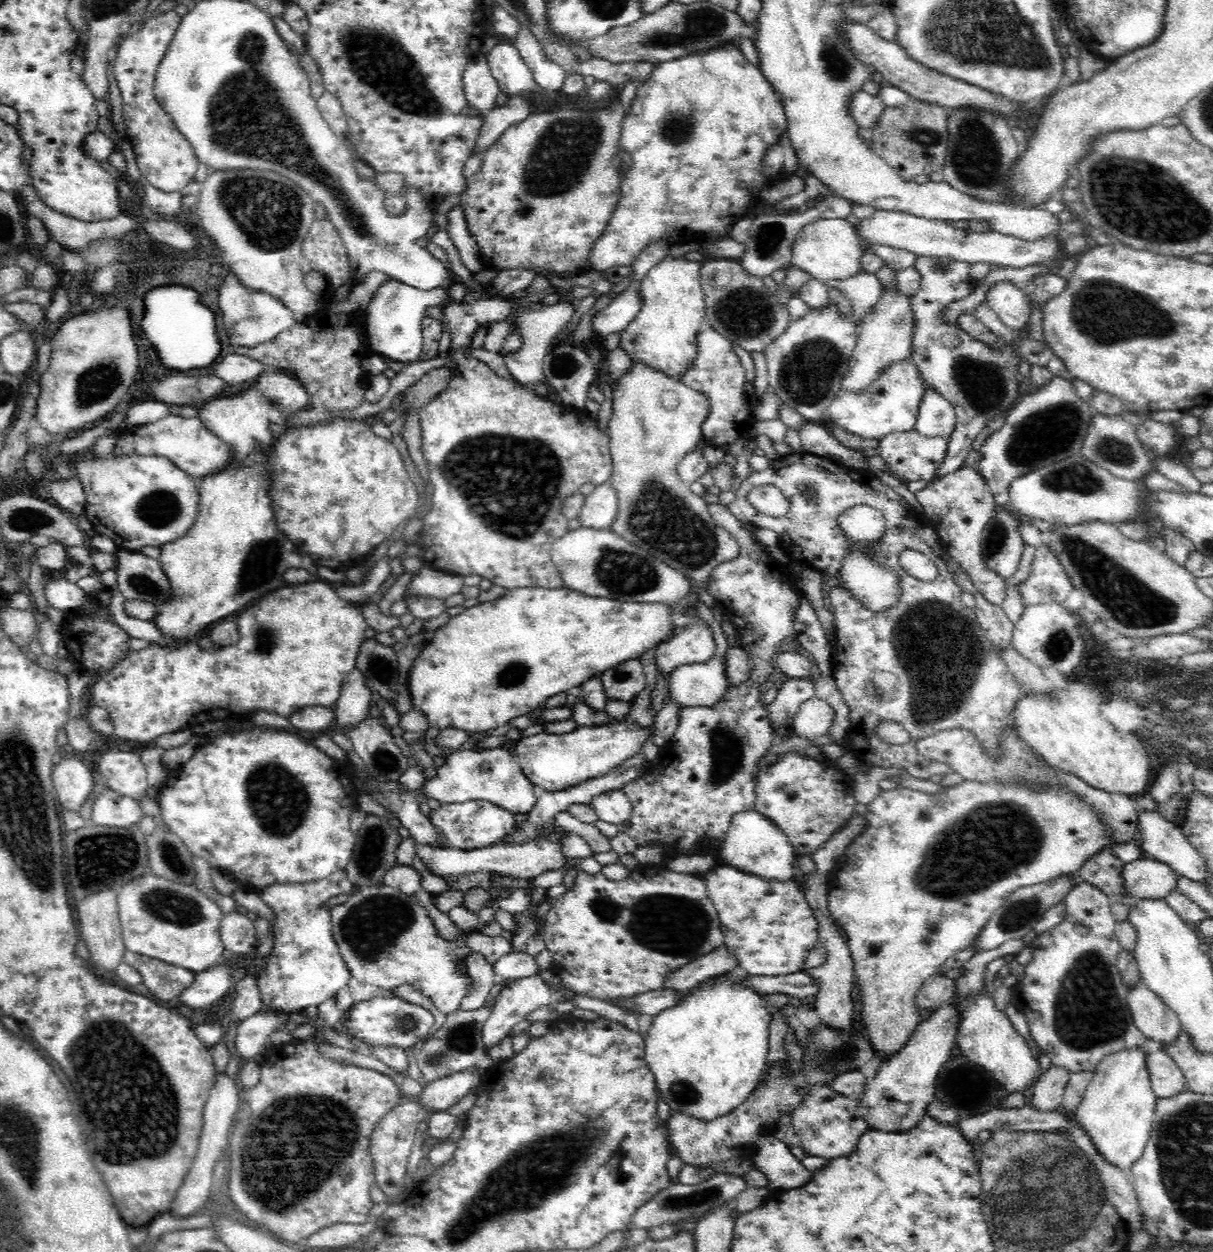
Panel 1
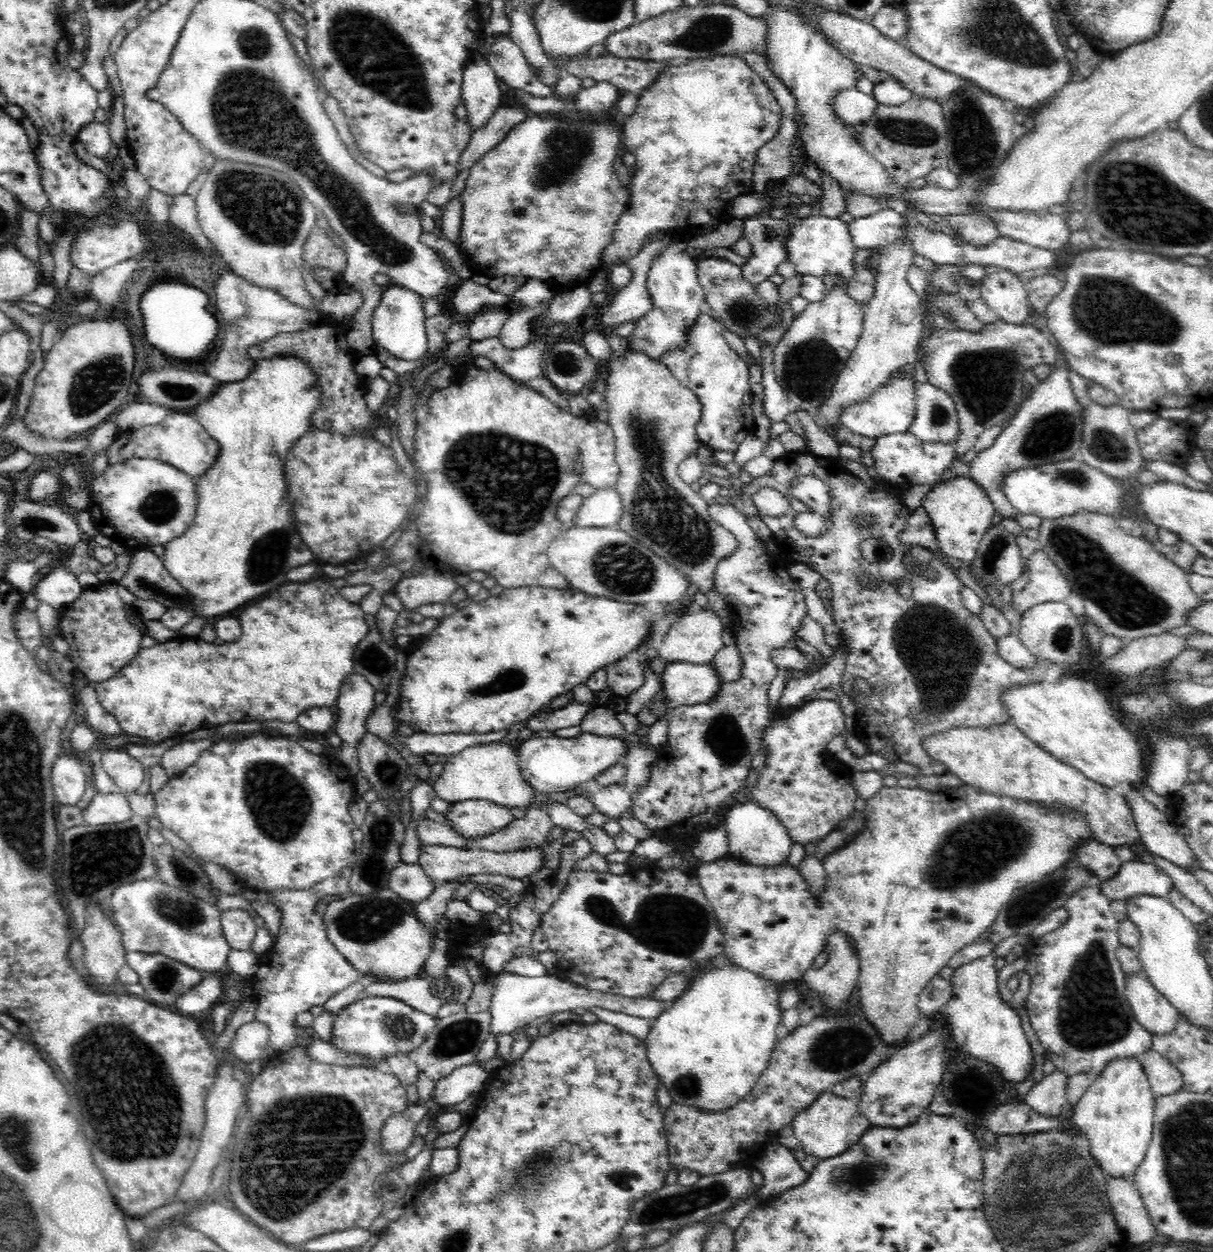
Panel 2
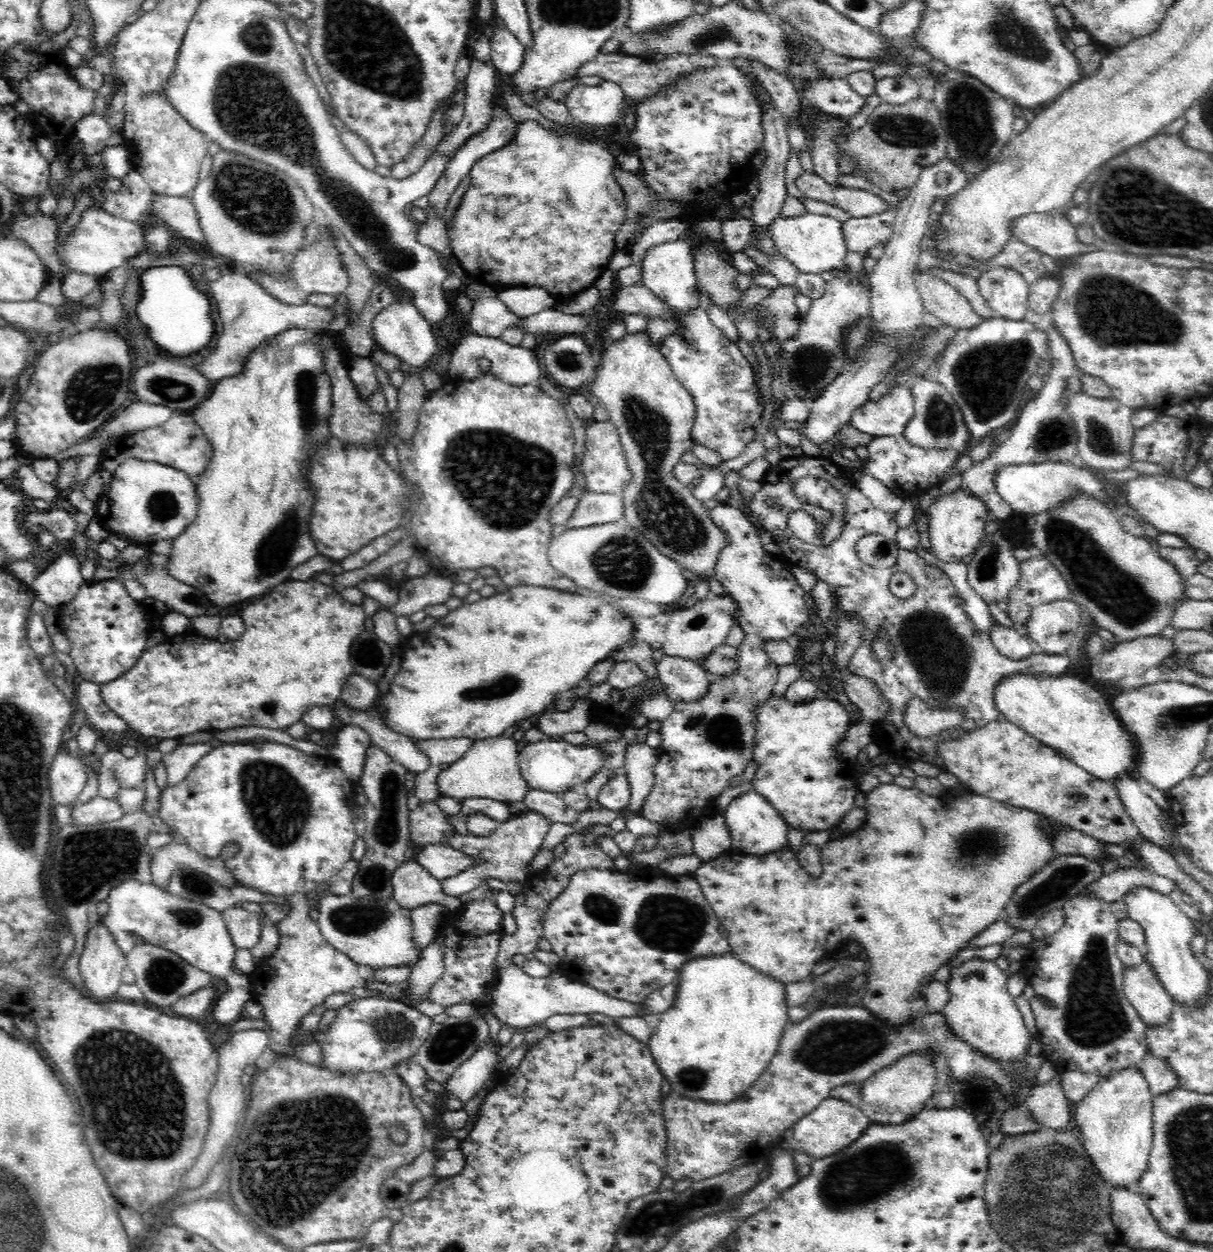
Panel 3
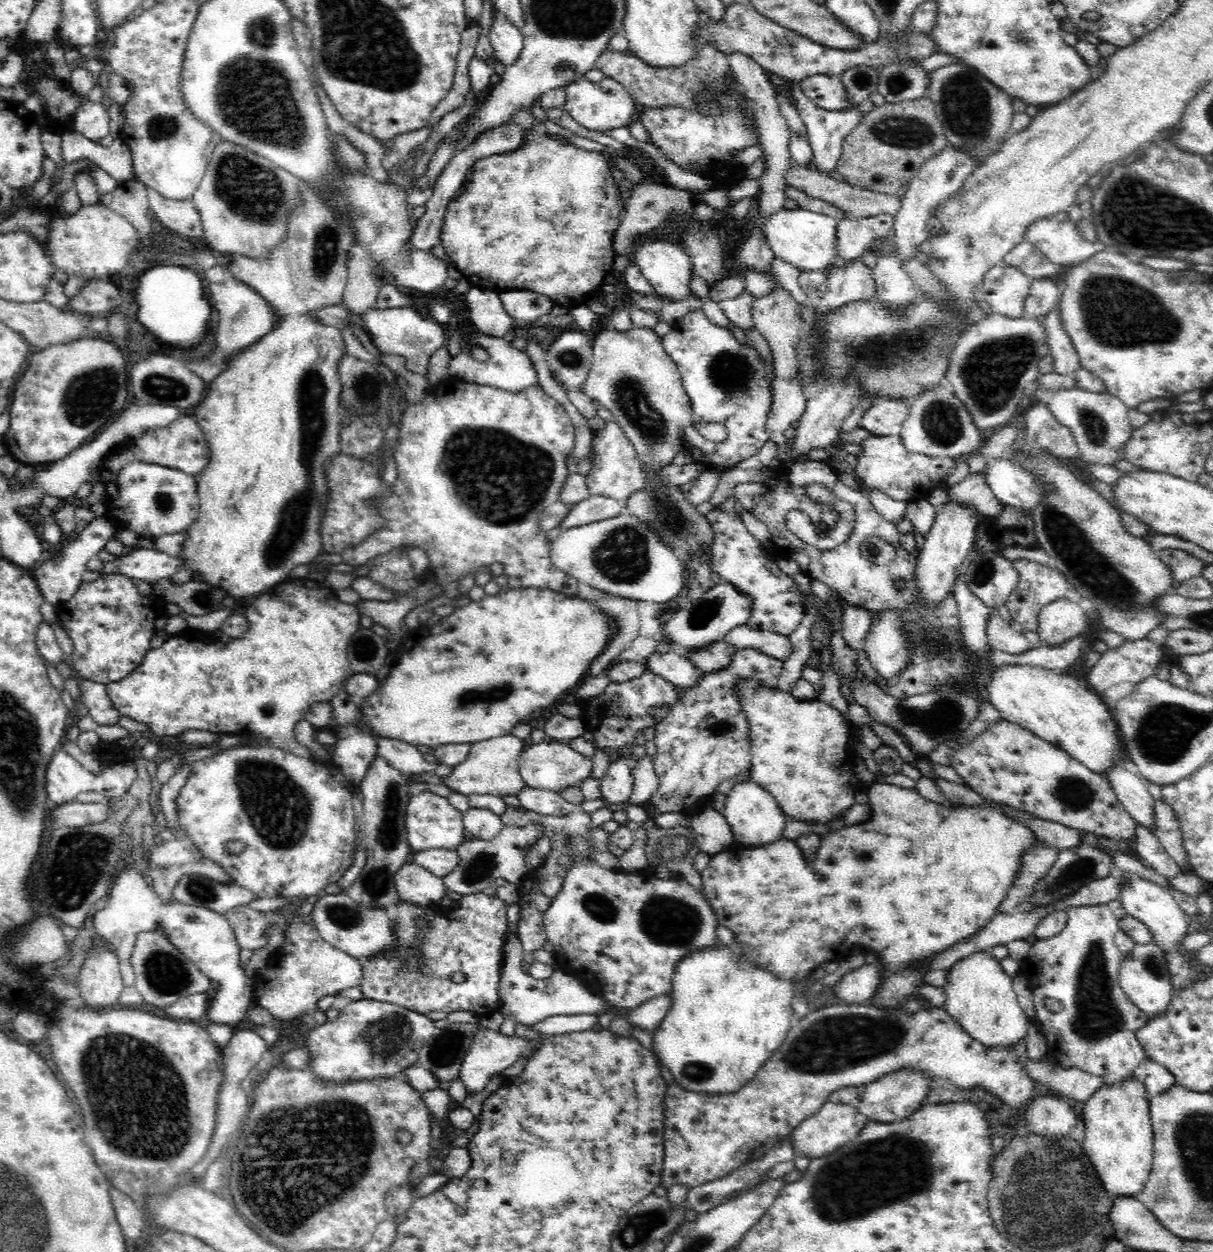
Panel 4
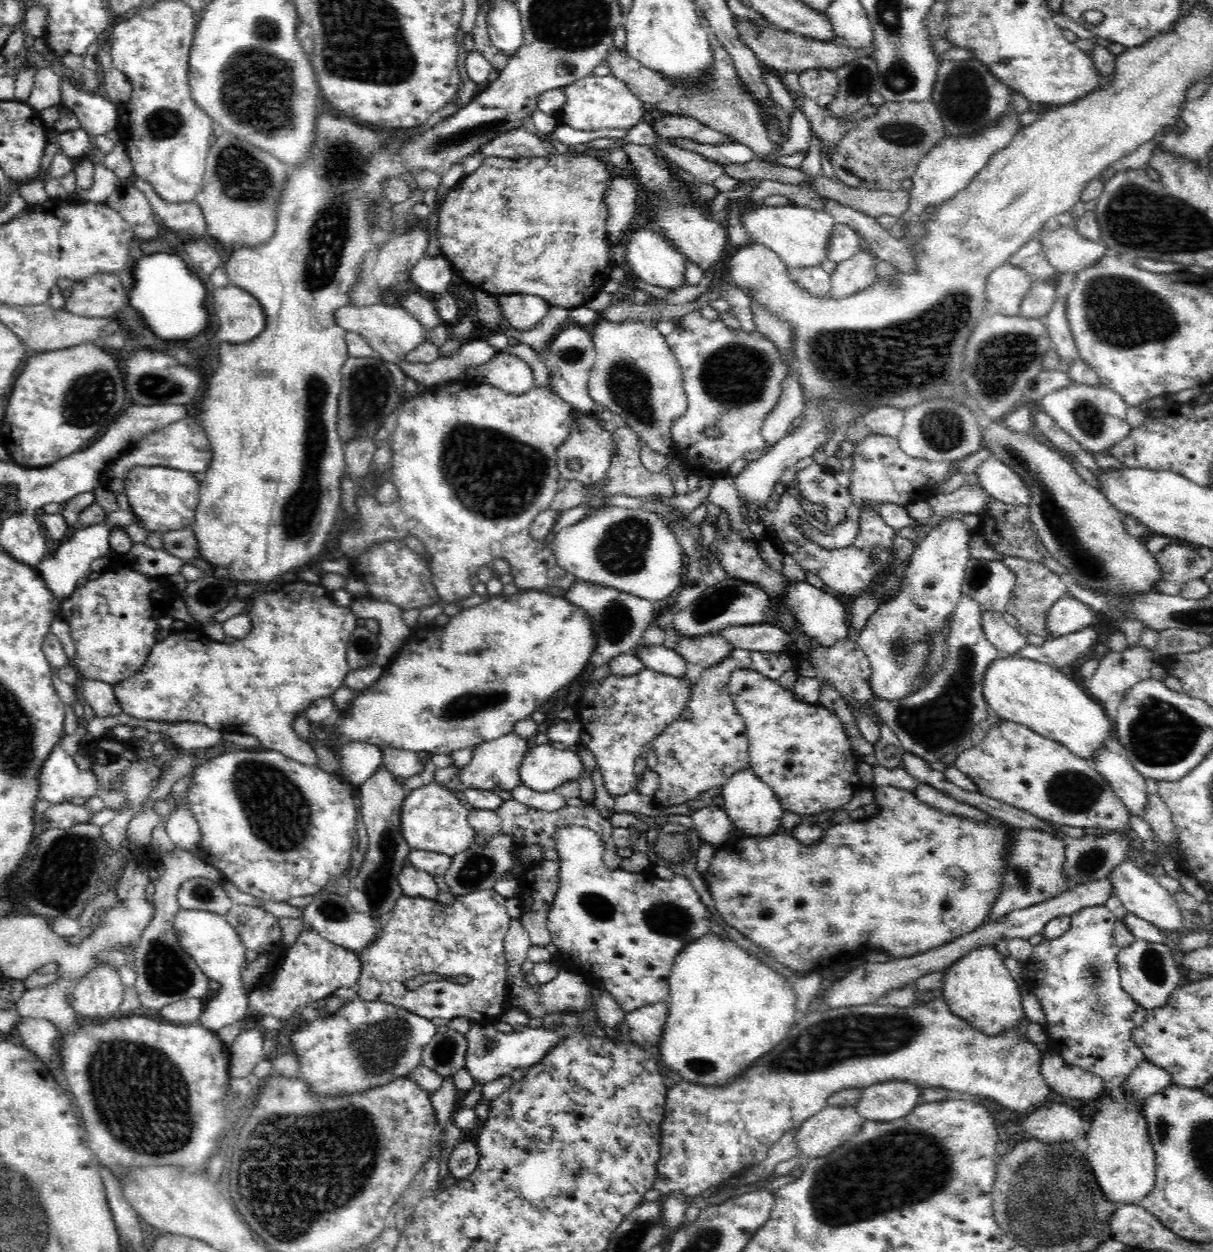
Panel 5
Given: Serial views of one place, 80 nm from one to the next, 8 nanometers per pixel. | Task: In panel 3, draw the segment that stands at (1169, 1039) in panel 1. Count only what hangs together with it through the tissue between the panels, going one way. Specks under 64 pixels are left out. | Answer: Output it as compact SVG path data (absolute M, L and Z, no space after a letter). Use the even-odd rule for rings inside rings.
M1143 959L1138 966L1125 967L1123 989L1126 998L1146 1025L1164 1026L1170 1022L1174 999L1146 959Z

